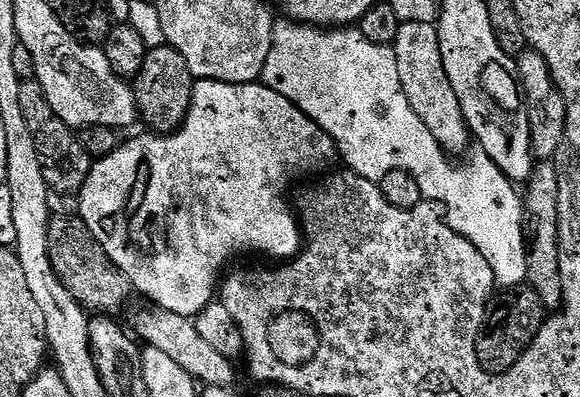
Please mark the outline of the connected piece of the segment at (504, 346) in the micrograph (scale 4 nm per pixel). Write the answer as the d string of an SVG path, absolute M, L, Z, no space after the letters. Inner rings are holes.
M527 283L515 285L512 289L501 288L489 299L479 322L482 340L477 349L478 363L493 375L510 371L510 367L514 367L514 363L518 363L520 356L528 350L545 320L544 304L538 299L538 293Z

